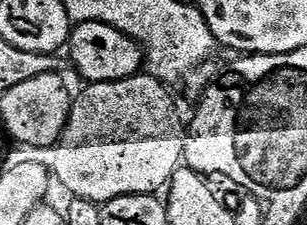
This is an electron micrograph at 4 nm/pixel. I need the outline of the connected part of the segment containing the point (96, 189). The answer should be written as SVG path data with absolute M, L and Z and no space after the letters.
M139 72L131 78L120 79L115 82L92 82L85 87L87 90L82 95L73 99L70 107L70 117L66 119L66 129L62 131L60 139L60 147L62 146L62 163L58 166L58 174L56 170L56 178L63 182L74 198L83 198L84 200L92 200L99 204L105 204L116 200L120 196L132 196L133 194L152 194L157 195L159 192L165 191L169 187L170 182L174 178L174 173L183 165L182 158L187 157L186 139L188 137L188 126L184 121L182 123L182 114L178 111L178 106L174 103L174 98L170 95L171 87L167 83L153 78L148 72Z

